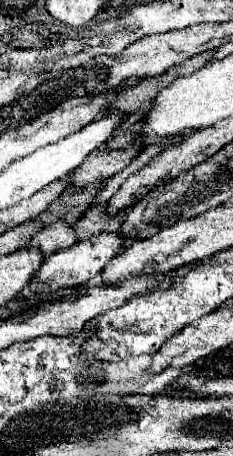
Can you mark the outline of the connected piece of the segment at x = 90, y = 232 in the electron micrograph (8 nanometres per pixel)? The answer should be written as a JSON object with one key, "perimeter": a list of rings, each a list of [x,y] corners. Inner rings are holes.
{"perimeter":[[[106,202],[92,206],[76,224],[74,230],[78,234],[78,240],[86,240],[90,236],[96,236],[100,232],[116,232],[120,230],[120,224],[124,222],[128,214],[128,208],[118,210],[116,214],[108,214]]]}

